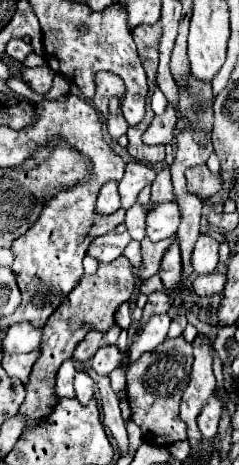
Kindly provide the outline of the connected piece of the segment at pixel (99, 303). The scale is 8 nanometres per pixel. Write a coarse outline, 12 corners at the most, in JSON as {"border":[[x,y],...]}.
{"border":[[126,257],[100,265],[50,315],[20,405],[50,417],[56,371],[86,329],[106,333],[136,287]]}

